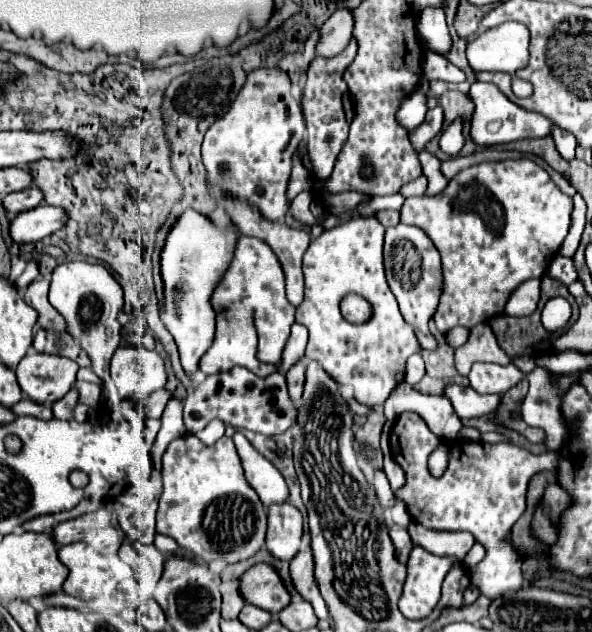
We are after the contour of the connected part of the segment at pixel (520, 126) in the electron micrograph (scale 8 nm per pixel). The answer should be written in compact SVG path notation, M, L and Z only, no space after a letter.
M472 83L470 87L470 99L474 101L476 109L474 109L474 117L472 117L472 139L478 143L478 145L504 145L504 143L512 143L512 141L518 141L518 139L526 139L526 137L546 137L546 135L552 135L554 141L556 141L556 149L560 151L560 155L564 159L574 159L574 149L576 149L576 137L570 133L570 131L564 131L560 127L556 127L550 119L546 119L544 115L538 115L534 111L526 111L518 105L514 105L506 95L502 95L498 91L496 85L492 83Z

